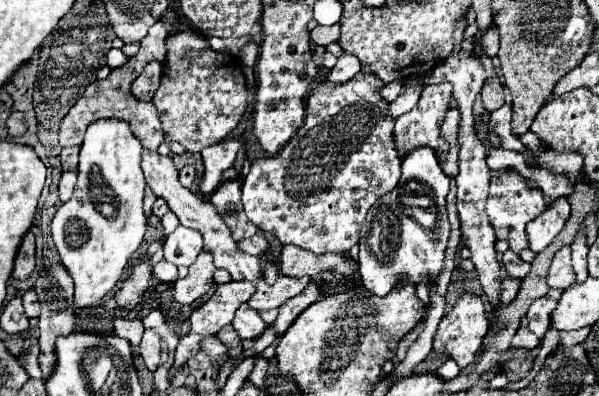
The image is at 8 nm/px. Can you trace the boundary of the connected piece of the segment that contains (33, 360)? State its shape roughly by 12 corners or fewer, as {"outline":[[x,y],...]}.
{"outline":[[34,345],[24,357],[24,369],[30,377],[42,377],[38,365],[38,345]]}

